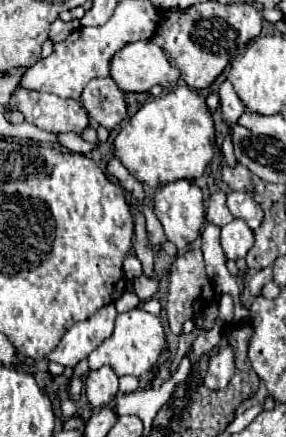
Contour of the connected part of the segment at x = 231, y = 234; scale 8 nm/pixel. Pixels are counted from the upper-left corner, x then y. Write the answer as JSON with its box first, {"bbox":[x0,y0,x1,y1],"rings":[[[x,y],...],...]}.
{"bbox":[222,218,254,260],"rings":[[[236,218],[230,224],[222,226],[222,248],[226,252],[226,258],[230,260],[244,258],[252,246],[254,246],[254,232],[244,220]]]}

